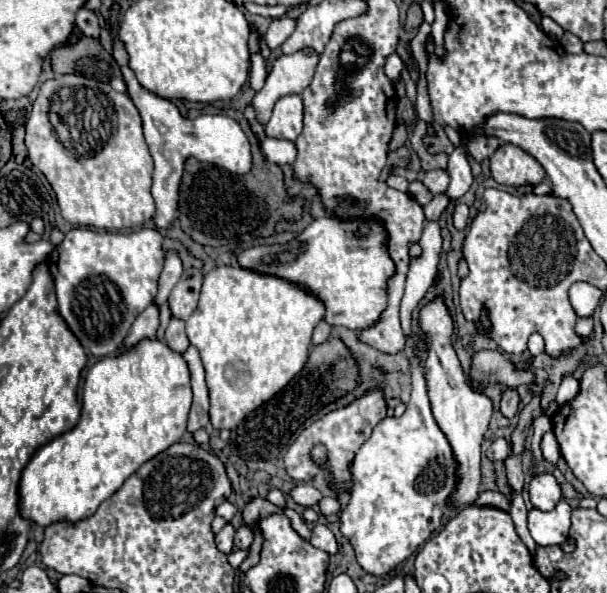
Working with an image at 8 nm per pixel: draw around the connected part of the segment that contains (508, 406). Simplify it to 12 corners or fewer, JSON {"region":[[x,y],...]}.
{"region":[[505,390],[501,412],[513,418],[519,410],[517,390]]}

